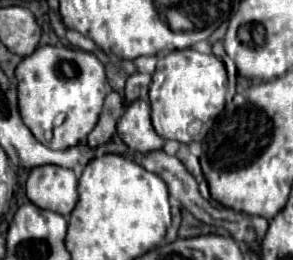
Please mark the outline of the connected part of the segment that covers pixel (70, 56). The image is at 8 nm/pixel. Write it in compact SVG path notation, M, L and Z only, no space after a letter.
M38 46L34 54L26 56L16 66L16 78L18 78L18 104L24 124L42 144L54 150L66 150L70 146L86 142L86 136L92 132L92 128L98 122L104 98L110 92L102 62L90 52L66 46Z

